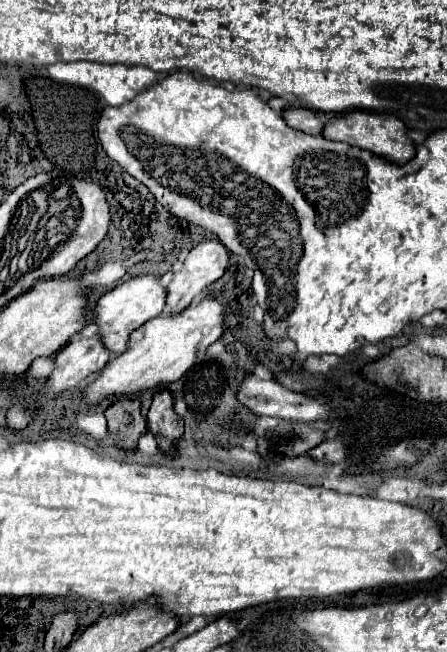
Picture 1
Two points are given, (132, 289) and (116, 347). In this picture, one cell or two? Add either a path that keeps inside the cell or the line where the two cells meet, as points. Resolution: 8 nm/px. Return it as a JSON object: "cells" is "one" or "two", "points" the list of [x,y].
{"cells":"one","points":[[124,318],[119,345]]}

